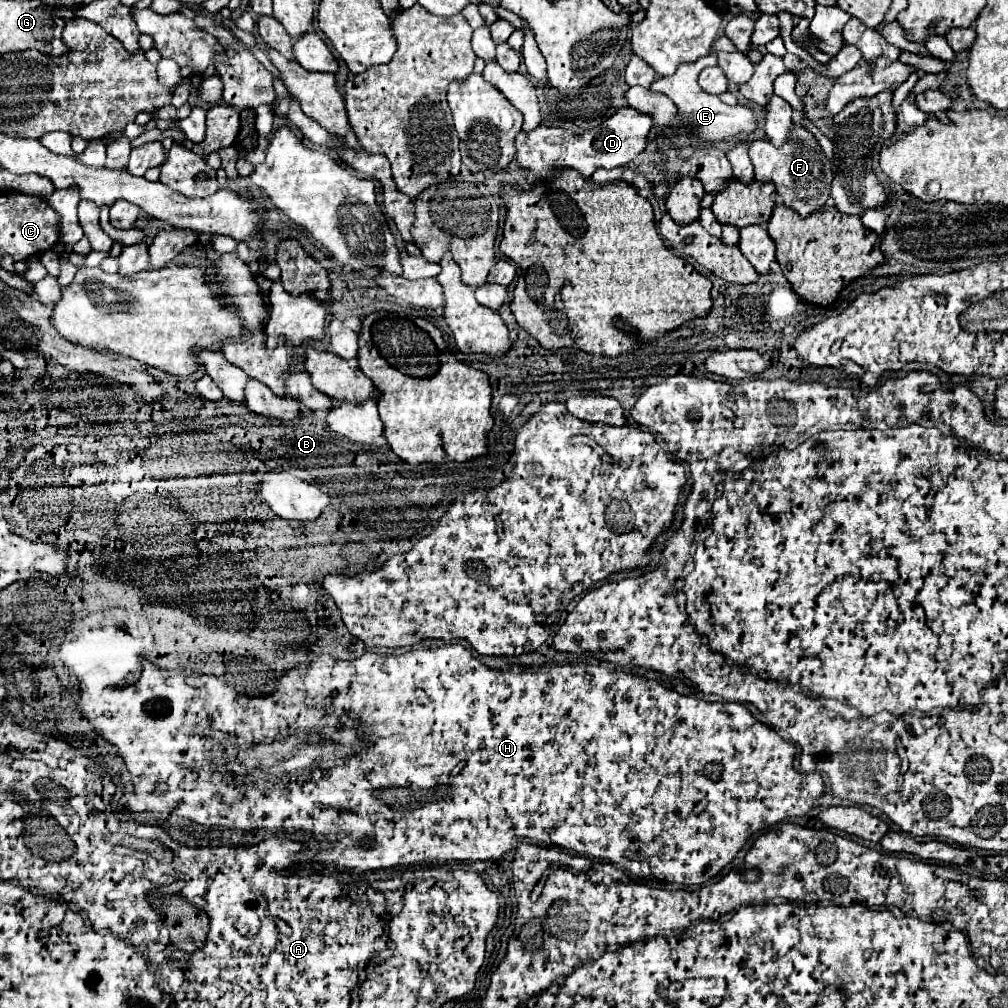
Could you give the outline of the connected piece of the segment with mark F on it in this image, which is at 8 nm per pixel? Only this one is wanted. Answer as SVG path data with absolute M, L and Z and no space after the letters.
M793 124L783 146L773 146L769 140L753 140L749 144L749 160L753 162L755 178L763 182L775 182L777 194L781 196L783 204L793 208L801 216L825 206L831 192L833 170L825 152L817 144L817 138L805 126Z

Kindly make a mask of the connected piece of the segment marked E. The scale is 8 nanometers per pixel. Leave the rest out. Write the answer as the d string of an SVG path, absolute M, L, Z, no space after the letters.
M709 54L709 56L703 56L699 58L697 62L691 62L691 64L681 64L675 74L671 76L663 76L663 78L657 78L653 80L653 84L649 86L653 92L661 92L665 96L669 96L675 106L679 108L681 112L681 120L683 120L683 126L695 136L695 138L701 138L701 140L693 140L695 144L701 144L701 142L715 142L715 140L725 140L725 138L731 138L739 132L753 132L755 130L755 124L757 124L757 116L753 110L745 108L745 106L727 106L723 104L717 96L713 94L707 94L701 90L701 86L697 84L697 76L703 68L707 66L715 66L717 64L717 58L715 54Z

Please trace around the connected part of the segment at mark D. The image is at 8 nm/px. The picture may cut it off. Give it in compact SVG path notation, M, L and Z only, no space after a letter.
M625 106L619 108L613 116L603 120L599 126L583 132L581 136L575 136L569 130L563 128L549 128L549 126L539 126L533 132L519 132L515 138L517 146L517 162L531 170L533 176L545 178L549 176L551 170L555 168L575 168L579 170L585 178L589 178L595 168L615 168L615 166L625 166L631 162L649 142L649 130L653 126L653 116L635 112L633 108Z

